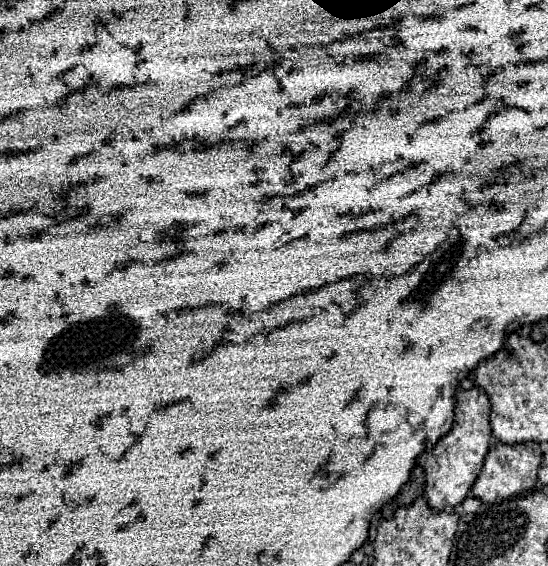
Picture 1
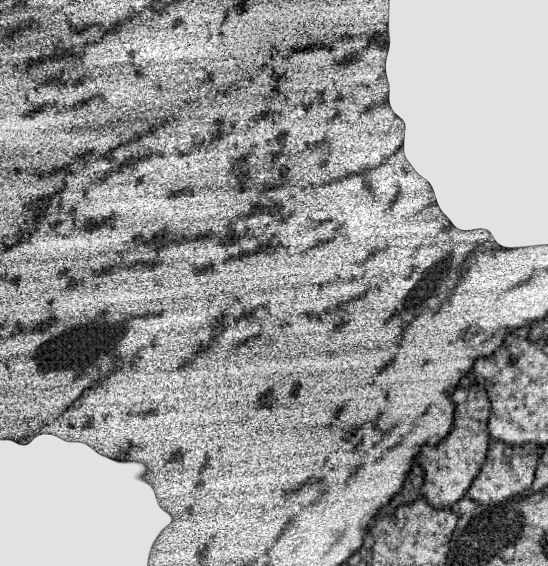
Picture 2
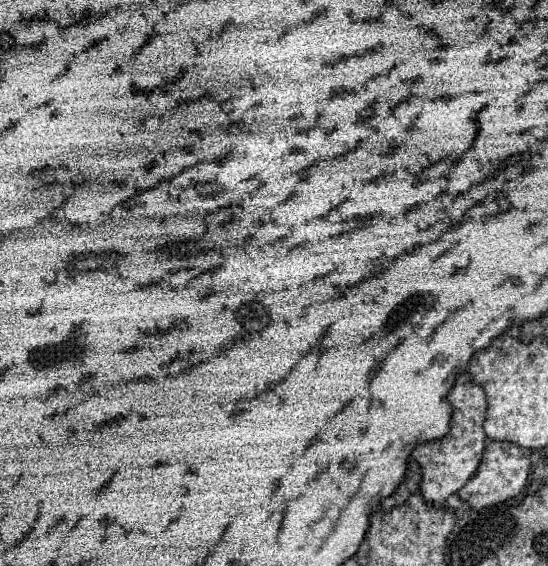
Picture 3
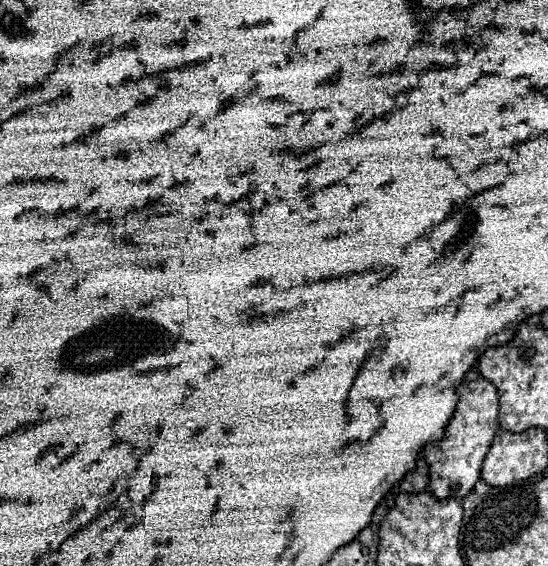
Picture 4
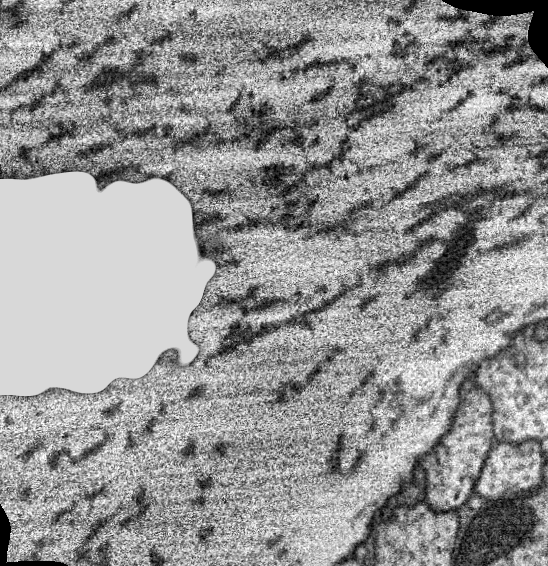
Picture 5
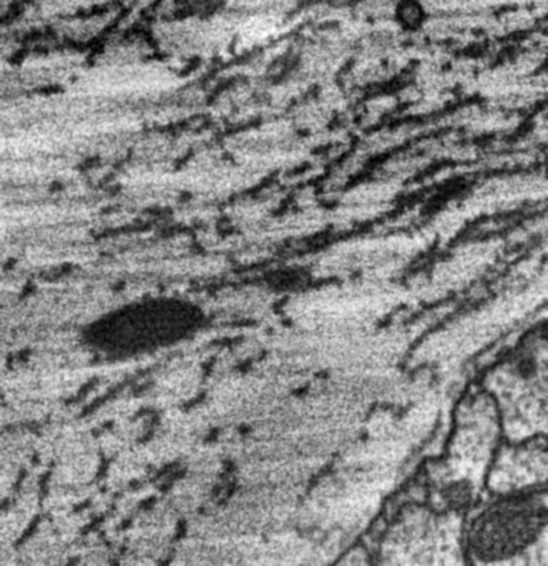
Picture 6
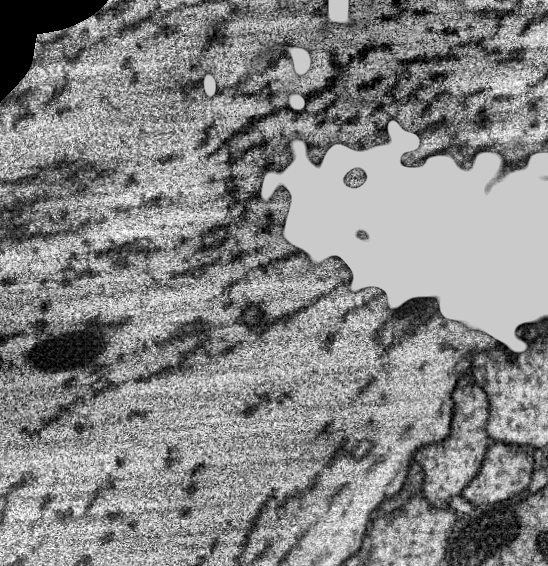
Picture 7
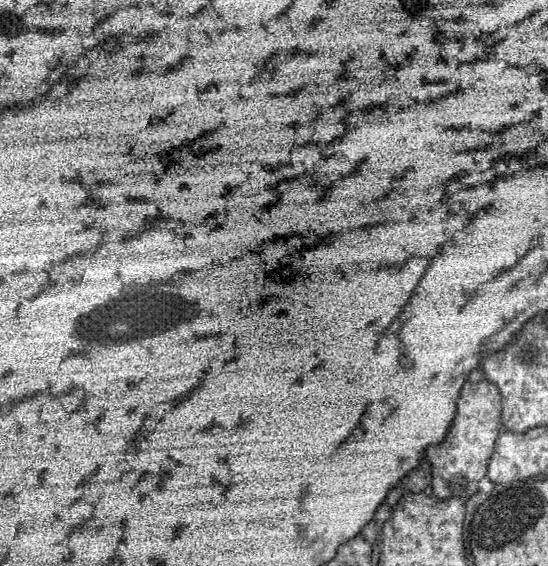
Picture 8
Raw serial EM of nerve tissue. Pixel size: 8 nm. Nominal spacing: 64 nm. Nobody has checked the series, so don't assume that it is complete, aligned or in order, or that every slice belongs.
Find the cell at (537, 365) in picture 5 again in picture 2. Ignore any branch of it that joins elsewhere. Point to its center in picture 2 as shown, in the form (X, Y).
(529, 383)

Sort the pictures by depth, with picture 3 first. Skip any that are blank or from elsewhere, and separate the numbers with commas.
3, 7, 2, 1, 5, 4, 8, 6

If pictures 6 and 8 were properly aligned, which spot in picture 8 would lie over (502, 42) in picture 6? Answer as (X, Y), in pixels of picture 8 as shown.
(506, 30)

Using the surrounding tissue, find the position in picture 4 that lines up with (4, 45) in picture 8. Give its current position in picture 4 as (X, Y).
(6, 45)

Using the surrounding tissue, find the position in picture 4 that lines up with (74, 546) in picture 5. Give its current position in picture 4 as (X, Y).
(72, 558)

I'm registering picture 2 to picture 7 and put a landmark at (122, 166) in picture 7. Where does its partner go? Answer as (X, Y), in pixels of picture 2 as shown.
(122, 166)

